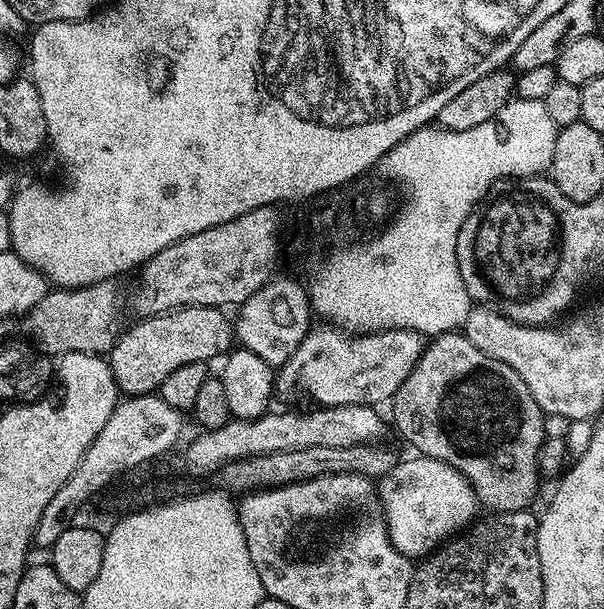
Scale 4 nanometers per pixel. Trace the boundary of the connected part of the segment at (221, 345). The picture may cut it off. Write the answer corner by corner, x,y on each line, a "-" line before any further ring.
191,306
190,308
174,308
172,312
149,314
138,322
134,328
129,327
122,333
107,359
118,389
125,396
148,396
156,393
161,384
179,366
187,366
187,362
213,362
213,359
224,357
234,347
234,321
225,317
226,313
219,308
207,306

